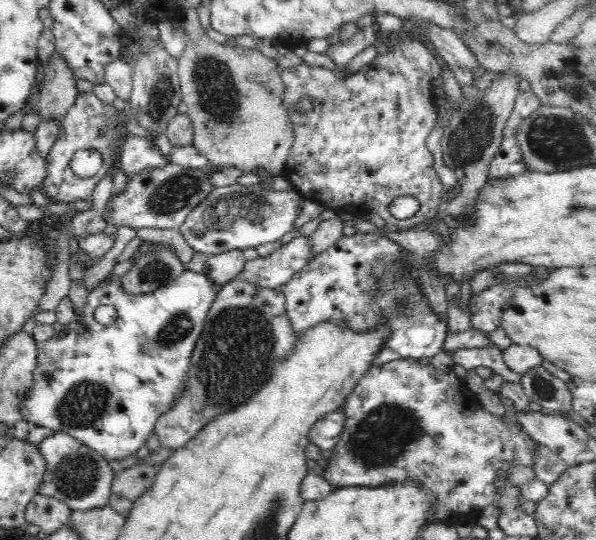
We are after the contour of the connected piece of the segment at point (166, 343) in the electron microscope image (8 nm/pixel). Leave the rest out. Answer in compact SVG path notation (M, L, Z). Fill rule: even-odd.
M132 259L117 262L112 271L112 281L100 283L88 295L82 311L82 333L60 332L58 341L52 341L50 334L48 341L37 344L37 366L33 371L33 382L19 403L19 413L24 421L33 426L48 427L55 432L69 433L109 462L135 456L138 449L146 446L150 433L155 431L158 417L166 413L184 391L192 353L217 294L206 273L189 270L185 270L181 277L168 286L153 292L126 292L120 277L130 271L131 265ZM99 305L112 305L116 309L117 318L112 324L103 325L94 318L94 310Z

